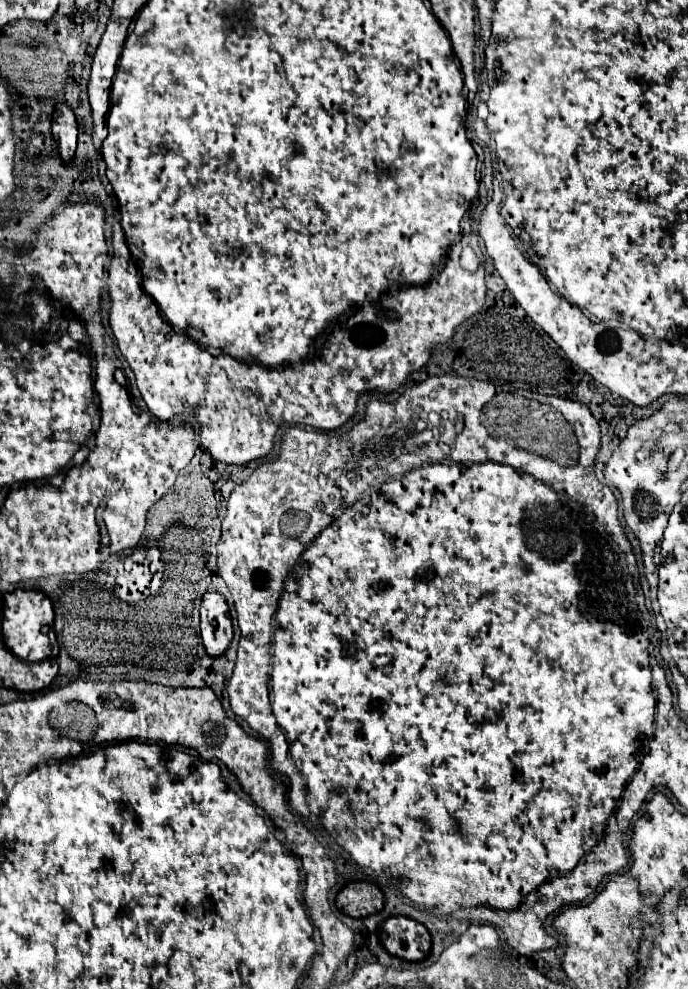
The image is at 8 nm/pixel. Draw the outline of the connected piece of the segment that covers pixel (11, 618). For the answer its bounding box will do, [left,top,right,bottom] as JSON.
[2,589,58,663]

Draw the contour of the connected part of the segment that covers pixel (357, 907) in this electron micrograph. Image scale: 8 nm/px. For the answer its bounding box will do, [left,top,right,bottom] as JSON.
[336,881,384,917]

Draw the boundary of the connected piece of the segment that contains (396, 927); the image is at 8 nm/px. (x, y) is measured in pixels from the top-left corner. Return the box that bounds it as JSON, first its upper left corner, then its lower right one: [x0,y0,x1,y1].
[380,917,432,961]

